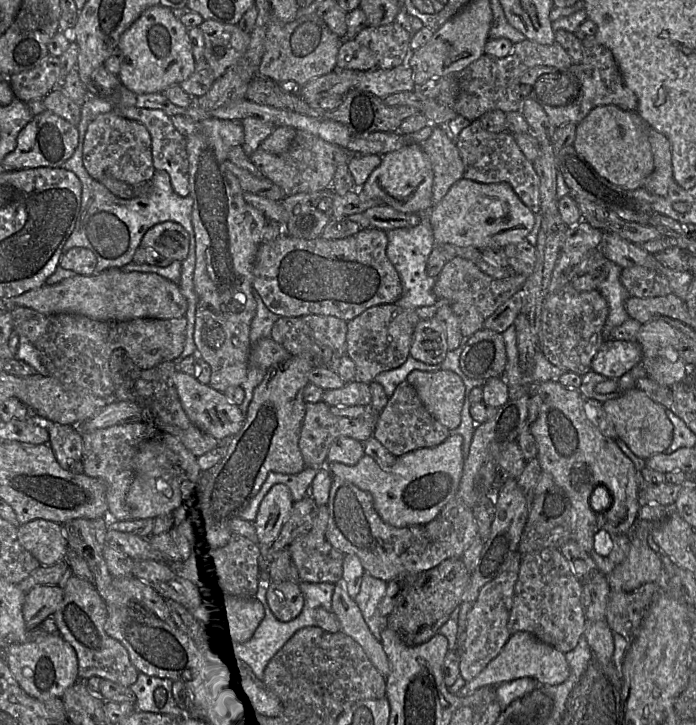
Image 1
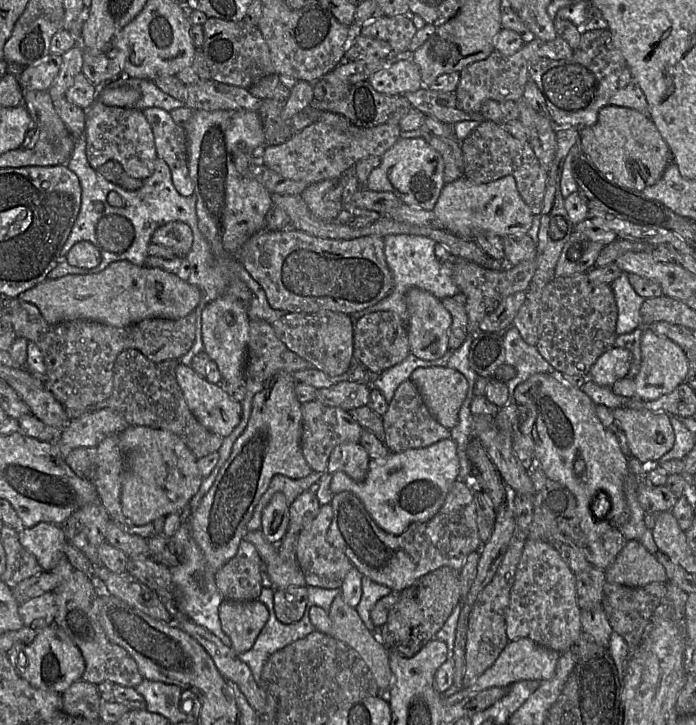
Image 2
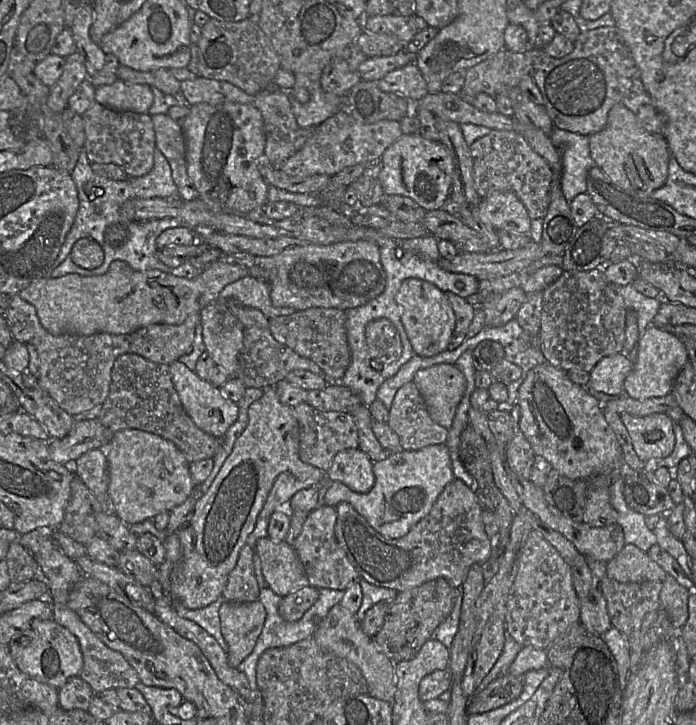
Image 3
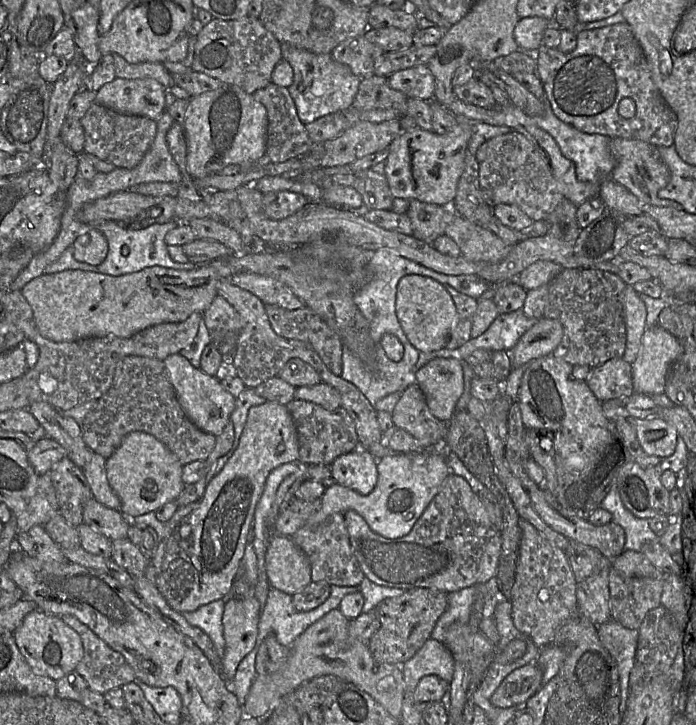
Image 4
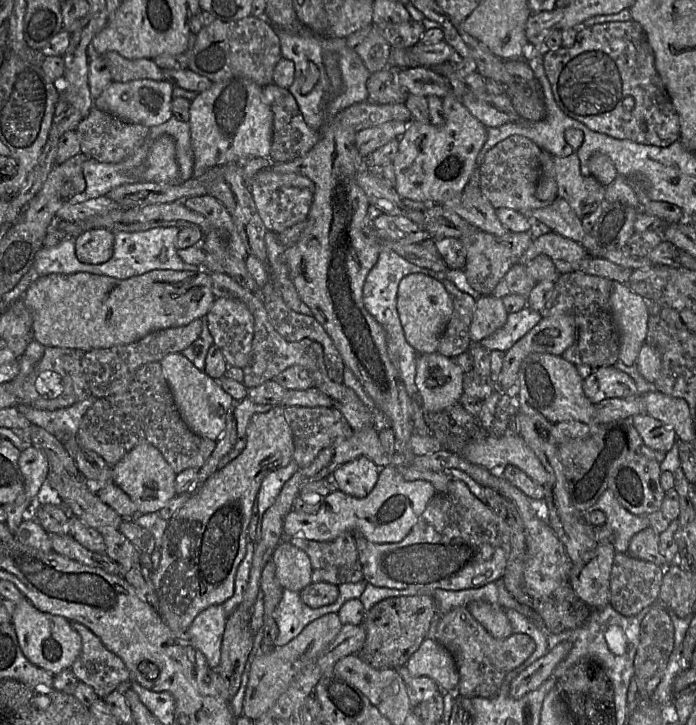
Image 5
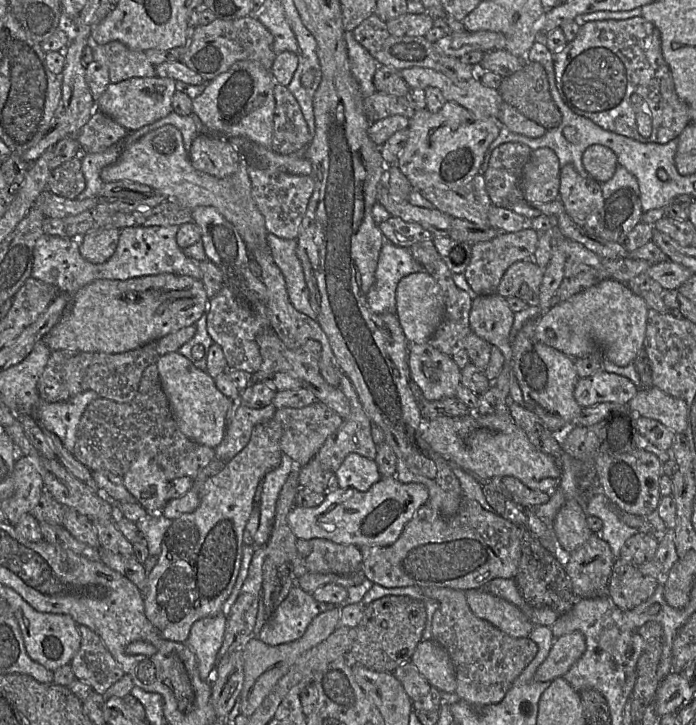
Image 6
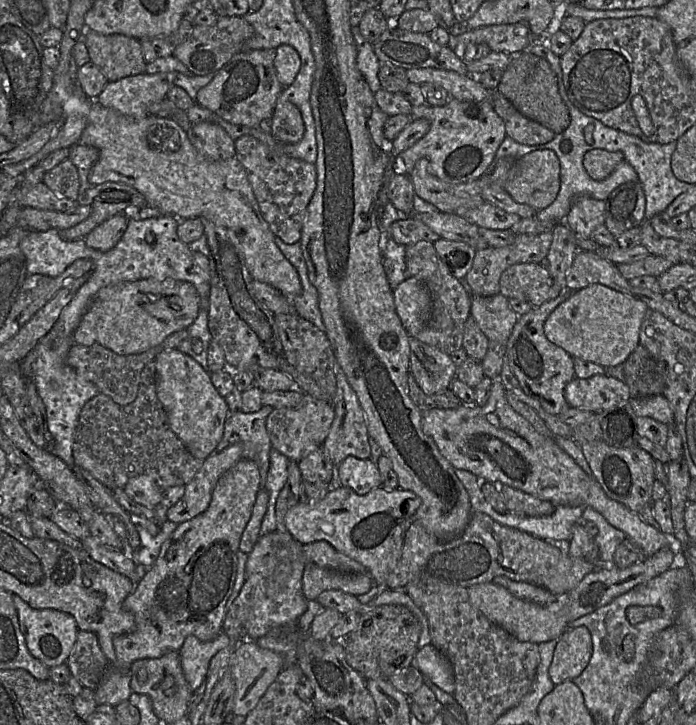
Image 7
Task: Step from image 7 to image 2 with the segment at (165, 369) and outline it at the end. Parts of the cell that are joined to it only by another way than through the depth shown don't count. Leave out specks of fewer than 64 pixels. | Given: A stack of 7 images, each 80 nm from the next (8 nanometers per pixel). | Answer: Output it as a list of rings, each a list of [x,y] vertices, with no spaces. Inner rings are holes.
[[[178,364],[175,369],[177,383],[186,404],[195,419],[210,432],[225,438],[238,426],[242,416],[242,405],[229,397],[223,385],[212,384],[199,376],[191,367]]]

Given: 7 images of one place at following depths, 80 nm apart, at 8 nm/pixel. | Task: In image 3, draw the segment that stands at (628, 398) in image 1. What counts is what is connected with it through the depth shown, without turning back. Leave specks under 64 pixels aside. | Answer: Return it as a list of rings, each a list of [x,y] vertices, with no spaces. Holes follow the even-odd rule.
[[[627,413],[620,414],[633,448],[645,463],[669,456],[675,445],[673,420],[666,413],[655,413],[637,417]]]

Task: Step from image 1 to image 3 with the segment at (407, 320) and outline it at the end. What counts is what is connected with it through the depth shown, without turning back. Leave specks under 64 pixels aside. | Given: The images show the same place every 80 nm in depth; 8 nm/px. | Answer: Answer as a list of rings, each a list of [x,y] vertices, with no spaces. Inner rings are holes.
[[[386,318],[370,321],[365,328],[365,338],[371,360],[377,360],[383,366],[397,361],[403,352],[400,335],[393,323]]]

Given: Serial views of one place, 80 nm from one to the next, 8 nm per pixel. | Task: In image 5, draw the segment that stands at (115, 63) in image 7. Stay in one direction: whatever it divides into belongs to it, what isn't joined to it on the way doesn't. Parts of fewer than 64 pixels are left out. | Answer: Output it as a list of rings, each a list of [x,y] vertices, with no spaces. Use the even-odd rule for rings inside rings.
[[[109,51],[104,56],[107,61],[113,82],[129,82],[139,79],[164,80],[163,70],[153,59],[127,59],[115,51]]]

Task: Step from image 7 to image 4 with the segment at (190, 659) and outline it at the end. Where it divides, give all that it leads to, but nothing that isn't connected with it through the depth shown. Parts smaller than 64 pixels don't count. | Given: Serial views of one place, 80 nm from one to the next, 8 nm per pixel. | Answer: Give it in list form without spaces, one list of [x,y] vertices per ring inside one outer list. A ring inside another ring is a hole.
[[[227,599],[211,602],[196,611],[183,613],[190,625],[201,629],[213,642],[215,650],[222,659],[225,652],[223,633],[223,612]]]

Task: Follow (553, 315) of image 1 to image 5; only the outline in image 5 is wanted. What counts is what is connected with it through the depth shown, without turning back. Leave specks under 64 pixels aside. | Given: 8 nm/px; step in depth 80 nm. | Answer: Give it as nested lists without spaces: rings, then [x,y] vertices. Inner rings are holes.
[[[579,271],[560,274],[541,311],[543,317],[558,314],[572,314],[575,317],[575,341],[561,355],[575,366],[586,364],[598,368],[612,366],[619,360],[620,337],[609,307],[613,283],[607,278]]]

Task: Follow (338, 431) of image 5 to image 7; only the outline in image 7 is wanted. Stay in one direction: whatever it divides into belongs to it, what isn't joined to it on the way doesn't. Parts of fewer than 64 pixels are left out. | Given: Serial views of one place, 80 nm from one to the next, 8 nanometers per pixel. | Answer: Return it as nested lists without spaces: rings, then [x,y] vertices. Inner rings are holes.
[[[304,393],[301,403],[295,407],[274,408],[266,419],[266,429],[272,447],[289,460],[299,462],[310,452],[321,447],[327,438],[335,411],[331,401],[324,401]]]

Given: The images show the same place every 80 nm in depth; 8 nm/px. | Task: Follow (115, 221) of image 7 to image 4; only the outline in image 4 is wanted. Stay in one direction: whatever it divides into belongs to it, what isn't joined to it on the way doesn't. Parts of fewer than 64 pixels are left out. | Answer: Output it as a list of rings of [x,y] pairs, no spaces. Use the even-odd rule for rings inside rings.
[[[92,229],[80,235],[73,243],[73,257],[78,262],[98,266],[108,254],[108,242],[98,230]]]

